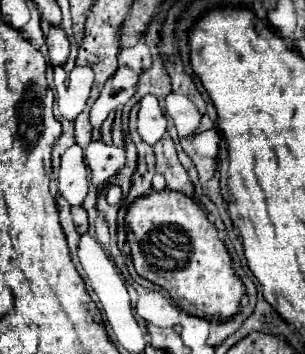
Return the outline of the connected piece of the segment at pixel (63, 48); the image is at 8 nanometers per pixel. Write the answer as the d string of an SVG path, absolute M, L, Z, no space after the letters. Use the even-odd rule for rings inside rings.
M50 26L48 30L48 36L46 36L46 44L48 44L48 50L50 50L50 66L64 66L66 60L68 60L68 52L70 52L70 44L68 44L68 38L64 34L62 28L58 26Z

